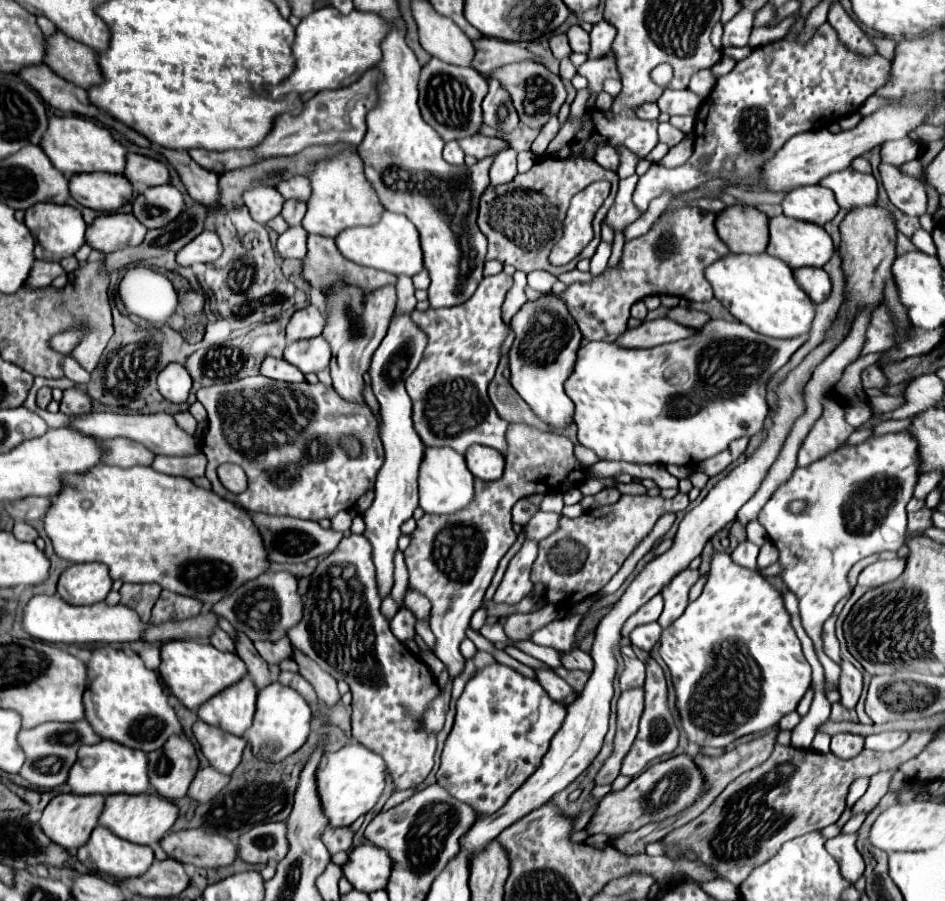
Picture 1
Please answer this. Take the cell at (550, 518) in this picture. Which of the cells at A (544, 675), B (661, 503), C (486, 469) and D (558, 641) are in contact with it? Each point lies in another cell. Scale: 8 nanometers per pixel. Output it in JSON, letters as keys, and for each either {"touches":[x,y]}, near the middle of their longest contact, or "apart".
{"A":"apart","B":{"touches":[554,531]},"C":"apart","D":"apart"}

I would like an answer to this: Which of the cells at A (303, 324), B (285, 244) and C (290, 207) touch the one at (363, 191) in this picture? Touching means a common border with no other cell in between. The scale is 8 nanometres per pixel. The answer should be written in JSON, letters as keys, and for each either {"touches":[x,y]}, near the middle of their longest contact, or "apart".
{"A":"apart","B":{"touches":[304,229]},"C":{"touches":[305,212]}}

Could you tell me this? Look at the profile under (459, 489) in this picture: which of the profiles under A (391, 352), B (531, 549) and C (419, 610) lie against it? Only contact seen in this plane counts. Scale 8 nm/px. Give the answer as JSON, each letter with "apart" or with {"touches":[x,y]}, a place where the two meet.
{"A":{"touches":[418,477]},"B":"apart","C":"apart"}

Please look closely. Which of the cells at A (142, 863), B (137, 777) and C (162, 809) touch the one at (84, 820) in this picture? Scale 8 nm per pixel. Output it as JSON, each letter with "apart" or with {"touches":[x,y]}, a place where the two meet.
{"A":{"touches":[85,843]},"B":{"touches":[86,793]},"C":{"touches":[100,811]}}

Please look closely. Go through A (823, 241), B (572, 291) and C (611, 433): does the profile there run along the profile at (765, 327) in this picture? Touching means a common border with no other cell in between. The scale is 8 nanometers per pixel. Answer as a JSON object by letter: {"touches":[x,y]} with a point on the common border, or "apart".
{"A":{"touches":[781,260]},"B":{"touches":[707,278]},"C":{"touches":[768,335]}}

